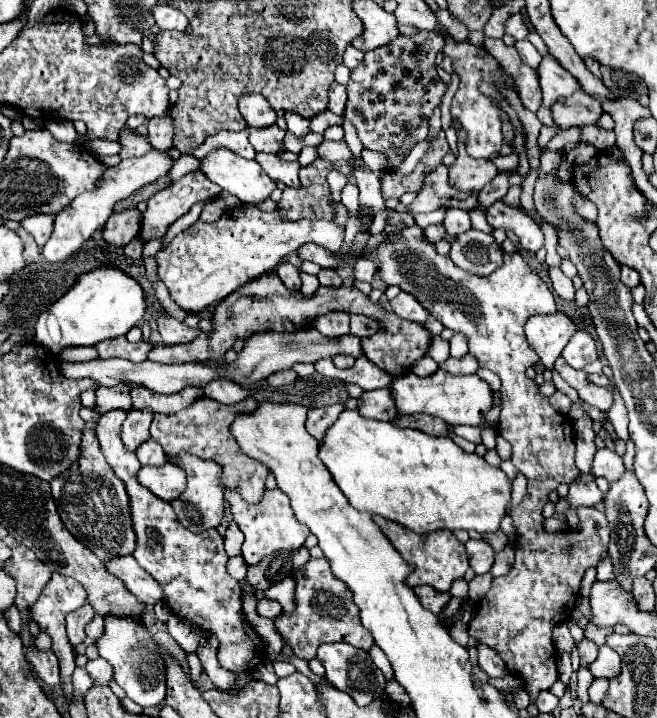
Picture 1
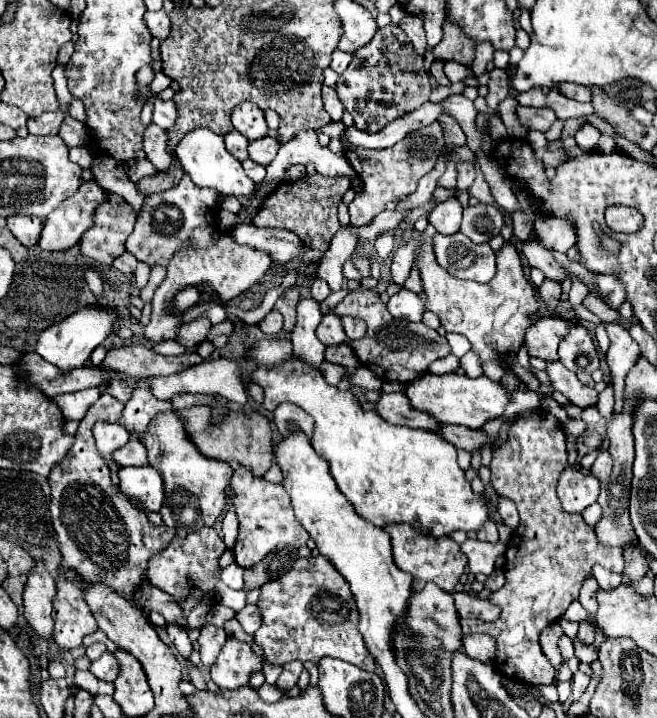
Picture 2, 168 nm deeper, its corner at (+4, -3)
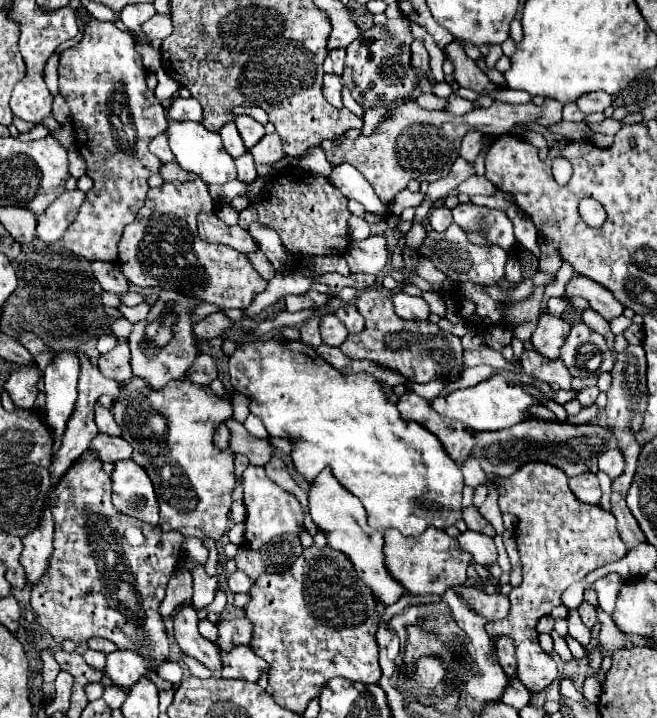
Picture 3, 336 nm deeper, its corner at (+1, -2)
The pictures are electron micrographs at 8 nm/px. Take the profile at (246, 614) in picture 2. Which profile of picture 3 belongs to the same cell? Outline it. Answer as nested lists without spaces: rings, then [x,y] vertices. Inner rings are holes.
[[[246,616],[218,622],[218,632],[220,632],[220,638],[218,638],[220,650],[228,650],[236,644],[250,644],[252,622]]]

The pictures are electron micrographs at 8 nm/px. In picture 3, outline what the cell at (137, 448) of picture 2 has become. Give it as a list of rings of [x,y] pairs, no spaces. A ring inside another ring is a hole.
[[[98,434],[90,448],[96,452],[96,456],[100,456],[100,460],[104,462],[118,462],[118,460],[128,460],[132,458],[132,444],[120,436],[106,436],[106,434]]]

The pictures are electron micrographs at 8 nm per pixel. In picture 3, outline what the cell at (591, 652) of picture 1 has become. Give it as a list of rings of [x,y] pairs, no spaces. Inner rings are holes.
[[[582,602],[578,606],[578,612],[580,612],[580,618],[584,622],[584,626],[588,626],[588,630],[592,630],[596,624],[598,624],[598,618],[596,618],[596,608],[590,604],[590,602]]]

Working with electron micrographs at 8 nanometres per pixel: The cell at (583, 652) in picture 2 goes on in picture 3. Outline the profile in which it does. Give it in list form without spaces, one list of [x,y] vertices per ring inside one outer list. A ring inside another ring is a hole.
[[[570,610],[570,616],[568,616],[568,634],[574,640],[578,640],[582,646],[590,644],[590,630],[580,622],[580,616],[576,614],[576,610]]]

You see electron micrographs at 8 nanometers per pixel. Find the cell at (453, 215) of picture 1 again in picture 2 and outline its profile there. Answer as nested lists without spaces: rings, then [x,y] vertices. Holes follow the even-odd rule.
[[[453,197],[447,201],[437,203],[429,213],[429,223],[437,229],[441,235],[453,235],[461,227],[461,203]]]

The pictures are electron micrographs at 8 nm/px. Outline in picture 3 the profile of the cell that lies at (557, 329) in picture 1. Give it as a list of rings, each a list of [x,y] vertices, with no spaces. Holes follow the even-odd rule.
[[[552,314],[542,316],[532,334],[532,344],[536,352],[540,352],[550,360],[556,360],[560,354],[560,346],[568,336],[568,330],[570,330],[570,324],[564,322],[562,318],[556,318]]]

